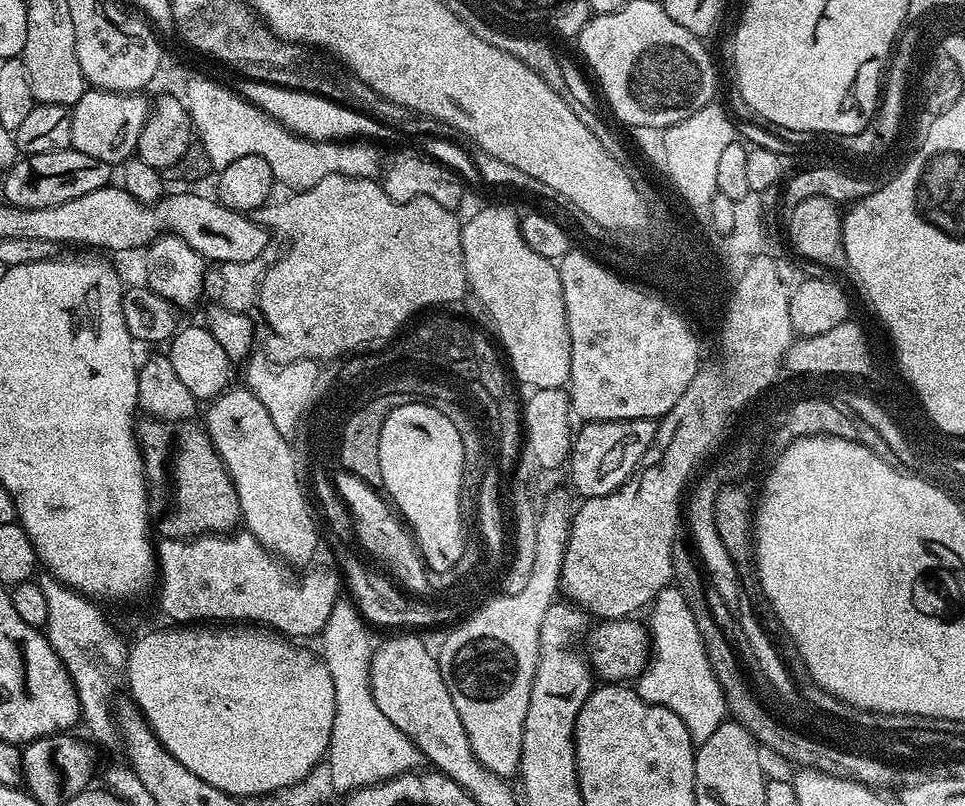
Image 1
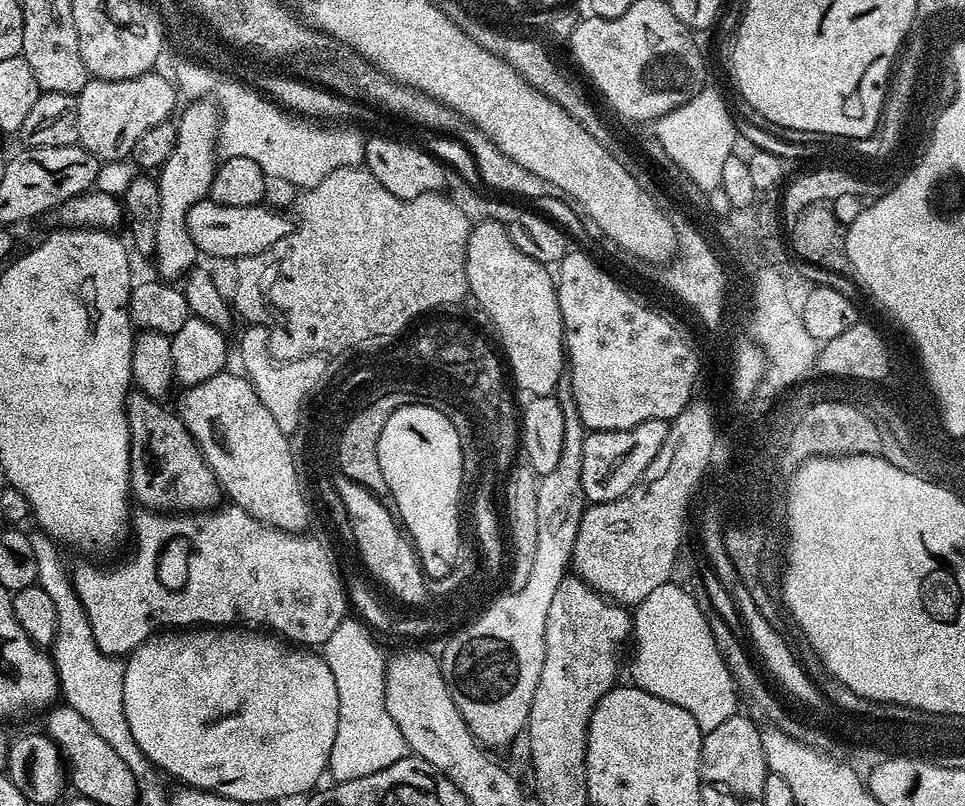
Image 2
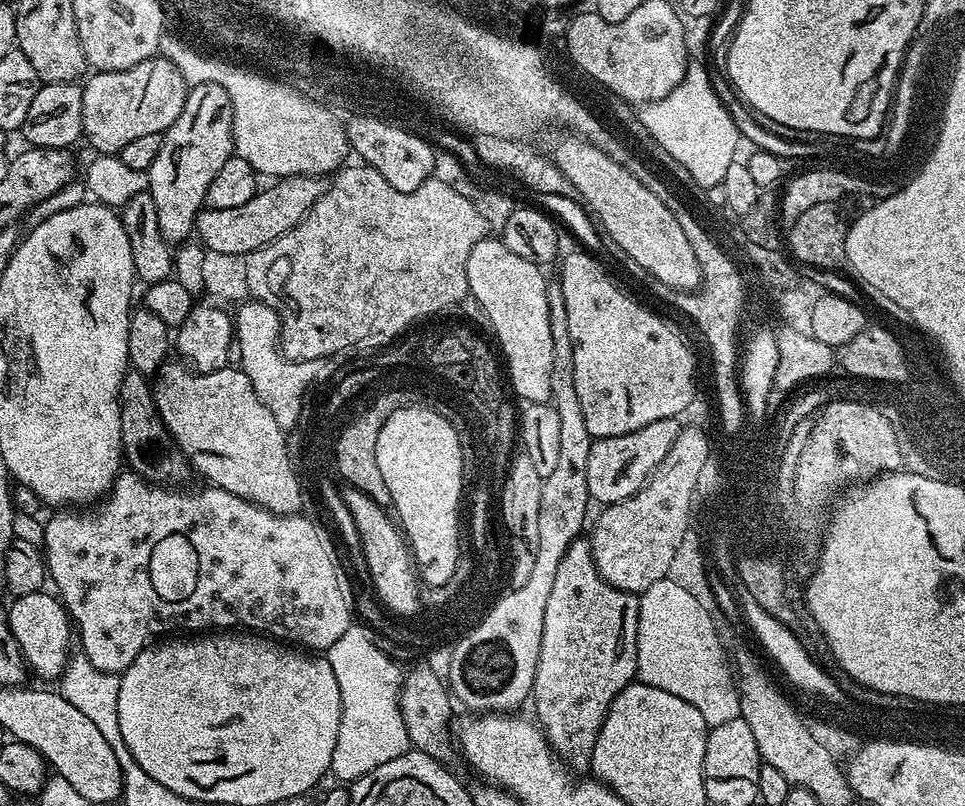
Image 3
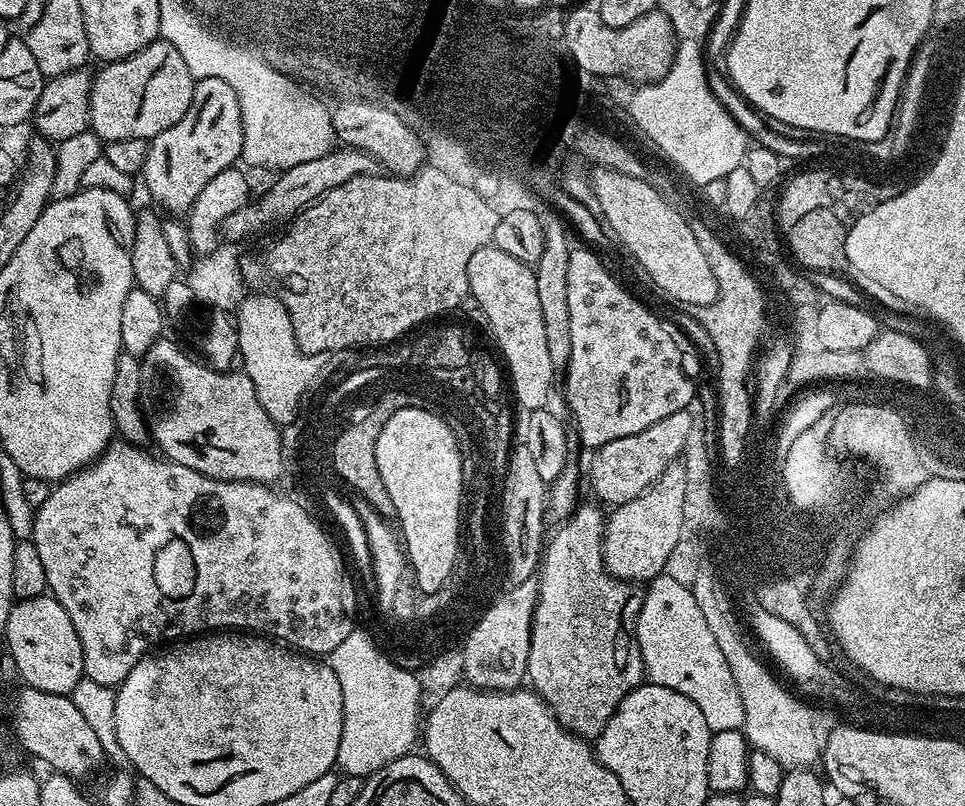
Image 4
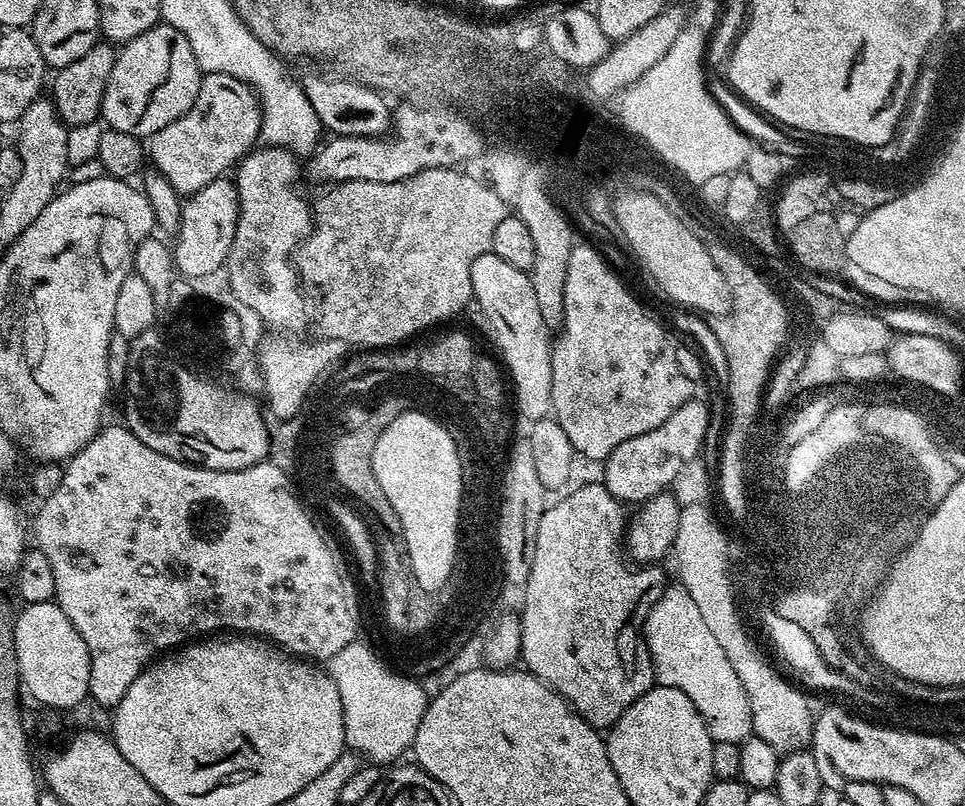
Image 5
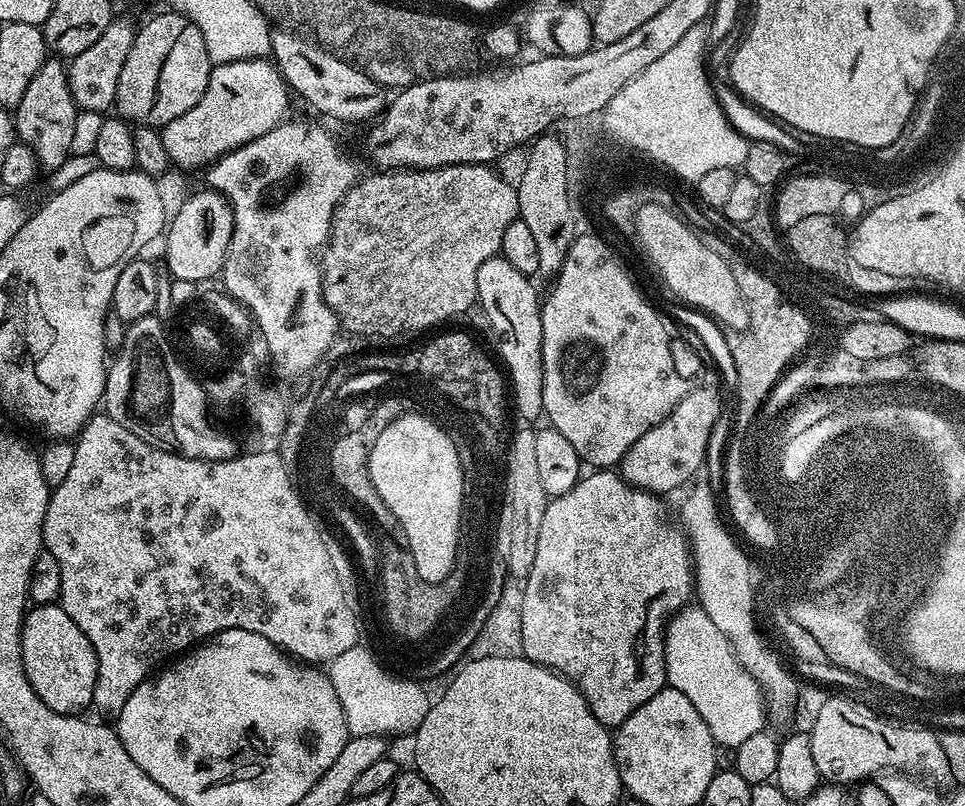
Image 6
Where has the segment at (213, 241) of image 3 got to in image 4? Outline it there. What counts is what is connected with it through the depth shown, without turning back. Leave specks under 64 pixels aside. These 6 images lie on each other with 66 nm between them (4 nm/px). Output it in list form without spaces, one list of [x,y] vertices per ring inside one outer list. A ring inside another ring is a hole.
[[[337,146],[322,158],[314,158],[314,162],[302,162],[302,166],[294,166],[281,171],[280,176],[268,188],[268,193],[260,201],[250,202],[234,214],[226,218],[222,229],[225,241],[238,242],[236,240],[248,240],[259,232],[264,232],[282,218],[291,219],[304,211],[310,204],[316,203],[320,197],[334,190],[334,186],[342,186],[342,182],[350,182],[355,176],[370,176],[377,171],[376,159],[369,152],[363,152],[358,148]]]

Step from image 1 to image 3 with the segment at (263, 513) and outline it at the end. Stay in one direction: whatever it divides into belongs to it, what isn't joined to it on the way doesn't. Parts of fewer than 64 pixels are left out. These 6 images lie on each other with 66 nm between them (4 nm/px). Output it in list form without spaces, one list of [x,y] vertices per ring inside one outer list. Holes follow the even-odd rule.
[[[165,362],[161,364],[158,375],[154,380],[154,395],[156,397],[156,410],[160,414],[160,421],[168,427],[168,435],[173,437],[175,443],[181,451],[190,453],[196,452],[190,456],[190,464],[198,468],[205,476],[209,485],[226,490],[230,494],[238,494],[238,498],[246,498],[251,504],[262,506],[266,510],[270,510],[274,514],[282,516],[285,512],[292,512],[292,508],[298,507],[298,493],[296,492],[296,480],[292,480],[292,468],[288,468],[289,462],[292,461],[289,453],[290,440],[286,435],[285,429],[278,426],[278,422],[274,422],[274,417],[270,414],[270,410],[266,410],[266,406],[262,406],[262,398],[258,398],[258,394],[254,394],[254,386],[250,386],[250,378],[246,378],[246,374],[241,372],[239,367],[229,366],[222,370],[214,370],[210,374],[202,374],[201,372],[193,372],[189,370],[183,363]]]

